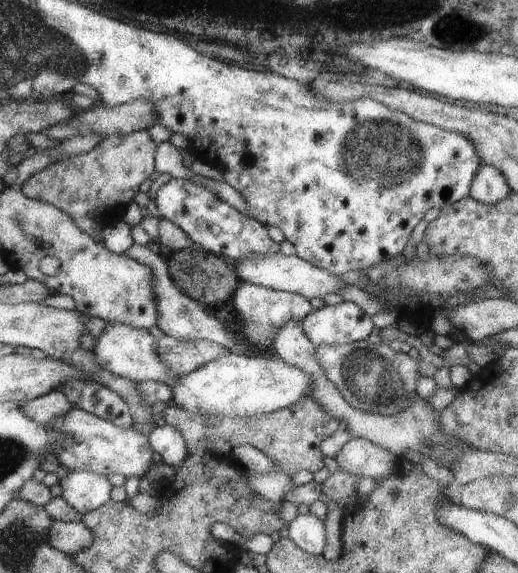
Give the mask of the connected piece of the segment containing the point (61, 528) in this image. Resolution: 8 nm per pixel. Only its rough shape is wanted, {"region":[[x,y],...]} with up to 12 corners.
{"region":[[54,521],[47,545],[71,555],[93,543],[80,521]]}

